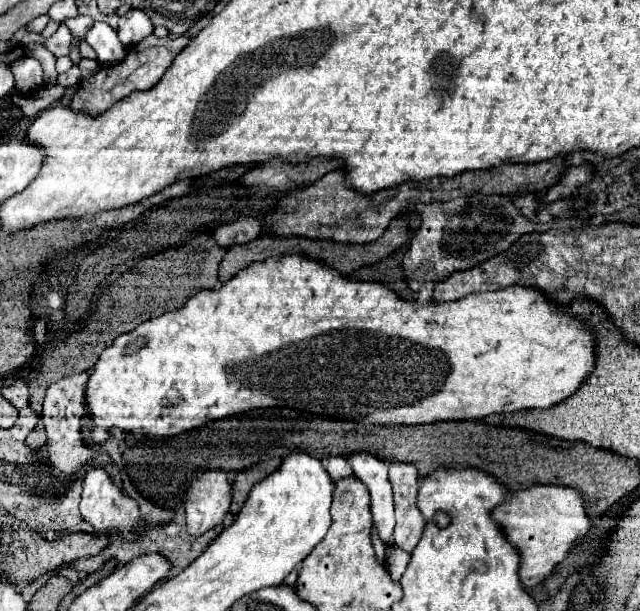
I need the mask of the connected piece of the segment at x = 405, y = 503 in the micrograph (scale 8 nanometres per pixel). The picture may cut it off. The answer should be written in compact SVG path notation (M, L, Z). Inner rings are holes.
M385 459L385 465L389 469L389 483L393 487L395 517L397 517L393 543L403 551L411 553L423 531L423 521L415 507L415 497L419 489L419 471L413 463Z

